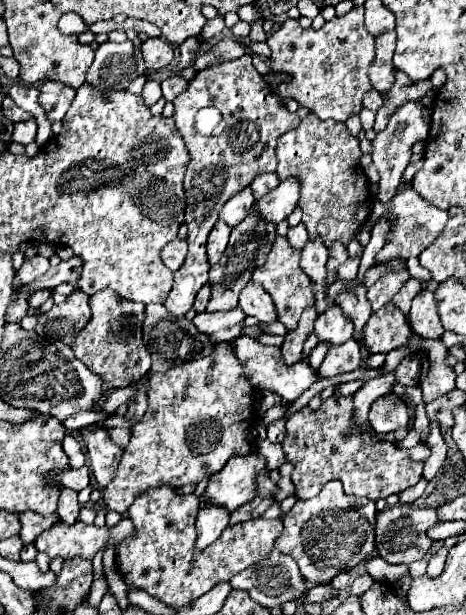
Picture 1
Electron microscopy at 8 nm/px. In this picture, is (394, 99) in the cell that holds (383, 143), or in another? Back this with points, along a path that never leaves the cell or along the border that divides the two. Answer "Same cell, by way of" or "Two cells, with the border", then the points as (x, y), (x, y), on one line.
Two cells, with the border (376, 132), (383, 131), (386, 128), (386, 125), (388, 124), (390, 117), (396, 112), (396, 109), (399, 109), (405, 102), (418, 100)

